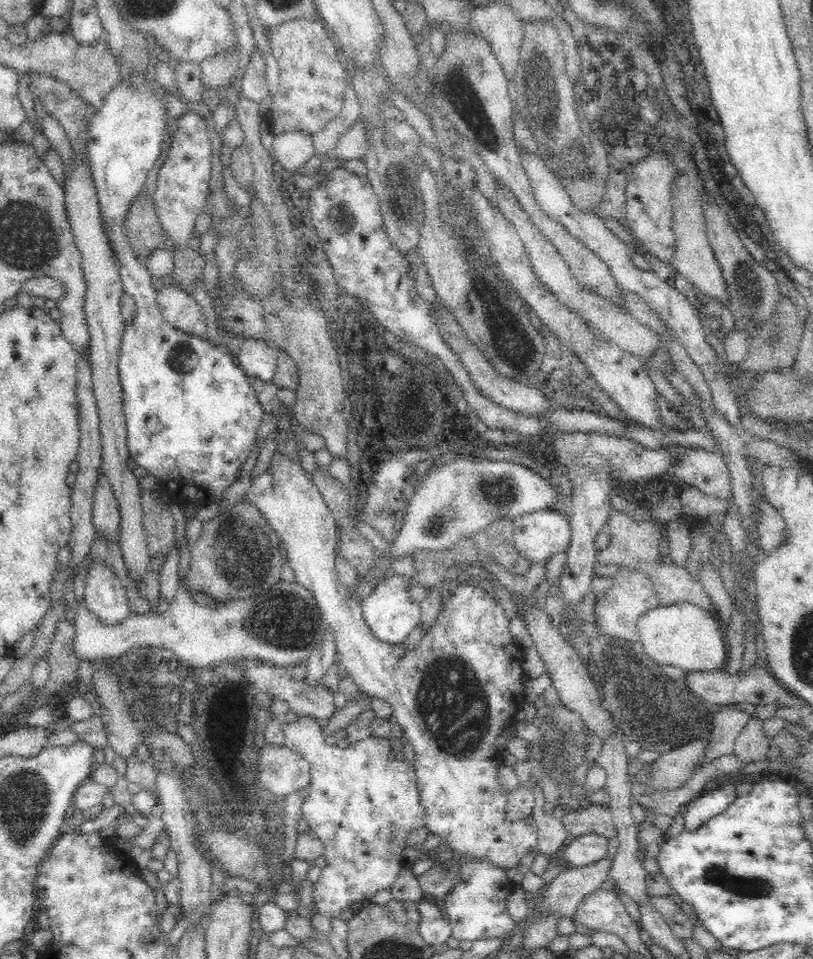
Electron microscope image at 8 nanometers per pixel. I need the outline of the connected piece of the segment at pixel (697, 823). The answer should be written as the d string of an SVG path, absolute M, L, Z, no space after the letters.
M729 784L720 790L706 791L690 802L683 811L686 829L696 830L710 818L726 812L738 800L736 787L734 784Z

